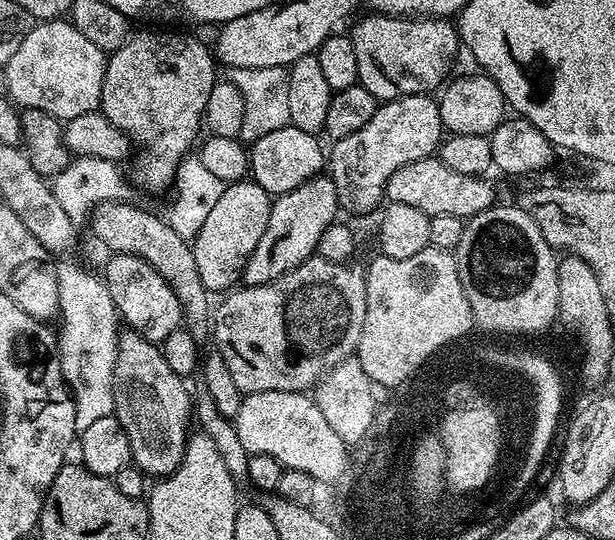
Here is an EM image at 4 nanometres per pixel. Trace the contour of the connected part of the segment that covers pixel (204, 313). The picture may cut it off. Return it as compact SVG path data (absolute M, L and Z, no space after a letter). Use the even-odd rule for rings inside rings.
M128 200L102 201L92 210L93 233L97 236L98 243L106 245L110 254L126 253L151 263L151 267L155 267L155 271L163 275L163 283L167 283L167 287L175 291L175 299L179 299L184 328L189 330L190 335L198 343L208 342L211 337L211 304L209 305L211 293L205 289L199 277L192 244L186 237L179 235L179 231L169 226L164 216L156 217L155 214L148 213L137 205L129 204Z

